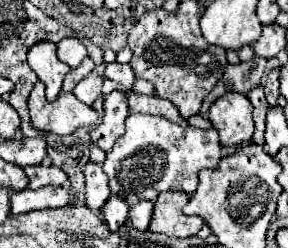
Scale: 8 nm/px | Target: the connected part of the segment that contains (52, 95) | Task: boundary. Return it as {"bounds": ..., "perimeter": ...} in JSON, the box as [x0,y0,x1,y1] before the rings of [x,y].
{"bounds":[27,42,71,102],"perimeter":[[[39,42],[27,52],[27,64],[37,74],[37,78],[45,84],[47,100],[53,102],[61,92],[61,84],[65,74],[71,70],[67,64],[59,62],[55,54],[57,46],[51,42]]]}

